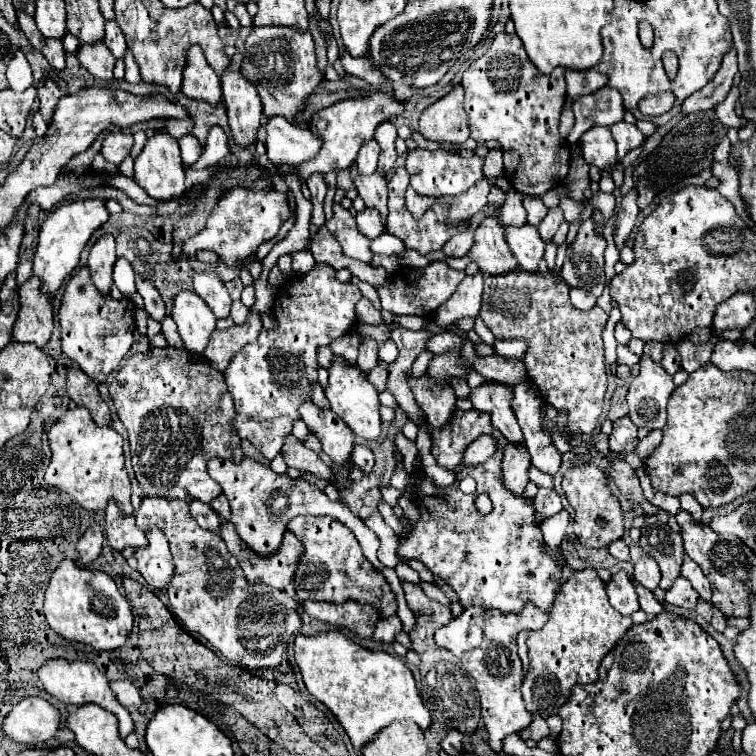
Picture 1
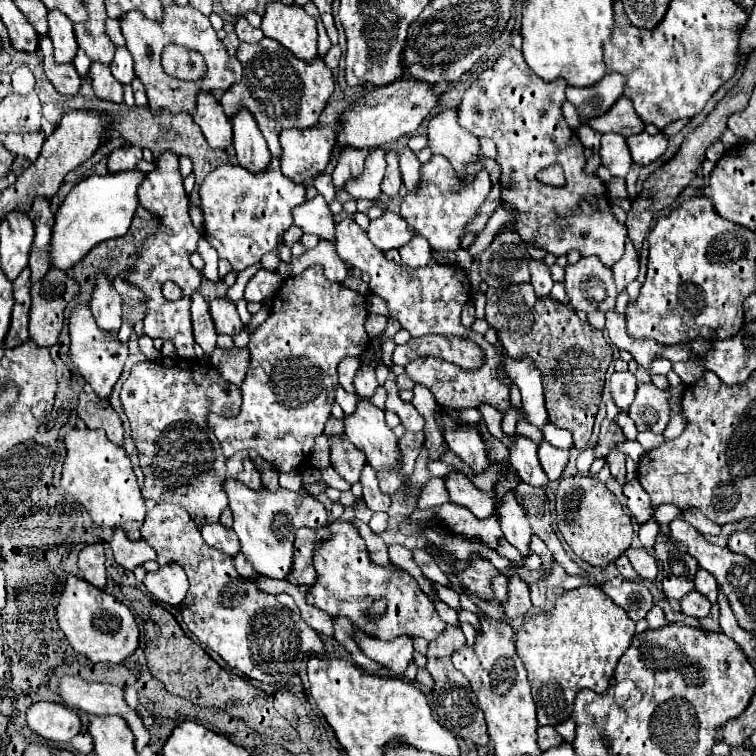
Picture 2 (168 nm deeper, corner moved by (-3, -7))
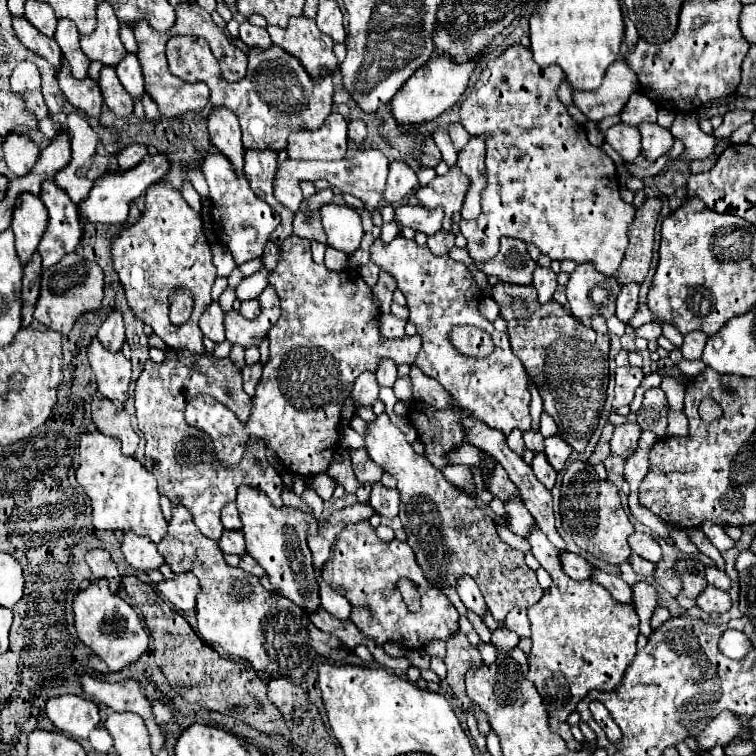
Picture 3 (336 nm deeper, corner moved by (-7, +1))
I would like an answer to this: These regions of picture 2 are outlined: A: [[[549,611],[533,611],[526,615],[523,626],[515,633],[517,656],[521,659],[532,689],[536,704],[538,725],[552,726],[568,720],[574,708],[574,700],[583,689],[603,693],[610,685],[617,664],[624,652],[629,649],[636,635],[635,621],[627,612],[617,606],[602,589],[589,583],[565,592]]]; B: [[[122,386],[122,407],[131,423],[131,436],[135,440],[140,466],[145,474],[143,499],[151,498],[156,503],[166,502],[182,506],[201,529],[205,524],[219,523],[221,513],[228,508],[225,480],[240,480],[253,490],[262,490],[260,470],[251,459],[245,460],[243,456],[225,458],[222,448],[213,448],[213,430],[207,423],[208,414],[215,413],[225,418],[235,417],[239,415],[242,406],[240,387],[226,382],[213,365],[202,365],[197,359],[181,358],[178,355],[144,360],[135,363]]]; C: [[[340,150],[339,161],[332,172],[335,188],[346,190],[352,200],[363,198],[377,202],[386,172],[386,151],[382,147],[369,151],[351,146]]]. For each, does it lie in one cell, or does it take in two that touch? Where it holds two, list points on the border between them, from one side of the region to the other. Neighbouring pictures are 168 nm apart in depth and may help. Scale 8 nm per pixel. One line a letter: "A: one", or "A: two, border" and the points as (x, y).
A: one
B: one
C: two, border (370, 151), (363, 160), (361, 173), (356, 177), (351, 177), (342, 187)

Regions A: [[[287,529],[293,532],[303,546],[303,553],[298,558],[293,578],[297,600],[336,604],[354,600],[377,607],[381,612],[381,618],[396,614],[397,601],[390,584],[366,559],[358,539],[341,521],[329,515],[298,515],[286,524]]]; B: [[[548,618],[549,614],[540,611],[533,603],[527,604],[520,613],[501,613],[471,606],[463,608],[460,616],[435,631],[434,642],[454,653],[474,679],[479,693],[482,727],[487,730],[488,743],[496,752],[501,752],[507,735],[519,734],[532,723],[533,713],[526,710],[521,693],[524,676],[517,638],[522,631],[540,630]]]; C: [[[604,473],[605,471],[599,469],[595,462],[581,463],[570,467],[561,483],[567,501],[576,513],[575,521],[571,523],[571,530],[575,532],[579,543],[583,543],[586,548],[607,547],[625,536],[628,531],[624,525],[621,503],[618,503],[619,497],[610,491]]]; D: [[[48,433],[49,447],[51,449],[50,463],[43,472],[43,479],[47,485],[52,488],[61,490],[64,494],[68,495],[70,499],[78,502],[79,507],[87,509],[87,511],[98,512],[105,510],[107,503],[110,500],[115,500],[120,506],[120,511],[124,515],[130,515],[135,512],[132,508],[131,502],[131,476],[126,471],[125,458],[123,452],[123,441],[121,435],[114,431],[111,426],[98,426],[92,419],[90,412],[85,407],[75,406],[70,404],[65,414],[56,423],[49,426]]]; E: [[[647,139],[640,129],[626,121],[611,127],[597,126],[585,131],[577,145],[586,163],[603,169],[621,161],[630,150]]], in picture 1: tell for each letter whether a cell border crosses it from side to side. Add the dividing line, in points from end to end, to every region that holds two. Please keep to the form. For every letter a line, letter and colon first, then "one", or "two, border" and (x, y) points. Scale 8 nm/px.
A: one
B: one
C: one
D: one
E: two, border (609, 127), (616, 146), (617, 161)

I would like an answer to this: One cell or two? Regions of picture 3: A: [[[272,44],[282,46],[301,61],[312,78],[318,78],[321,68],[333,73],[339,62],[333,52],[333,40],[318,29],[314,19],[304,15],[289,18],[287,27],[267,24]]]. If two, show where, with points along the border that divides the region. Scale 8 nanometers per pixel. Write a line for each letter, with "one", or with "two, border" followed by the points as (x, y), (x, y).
A: one

